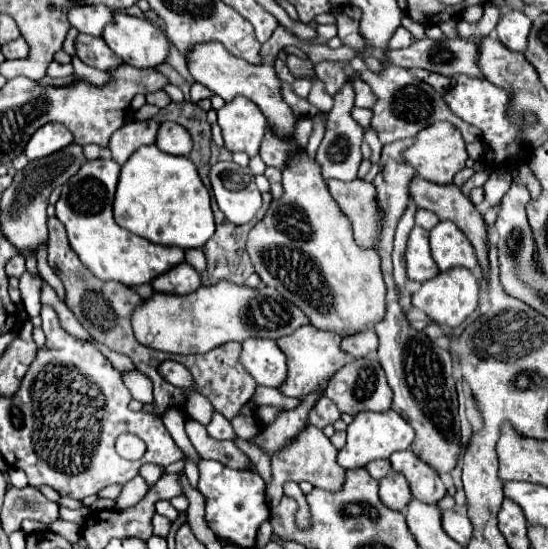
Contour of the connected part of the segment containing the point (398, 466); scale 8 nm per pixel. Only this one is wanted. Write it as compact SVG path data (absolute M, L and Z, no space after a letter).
M411 450L391 454L391 466L395 472L403 474L409 482L413 496L427 504L437 504L445 496L445 484L441 482L439 474L423 464Z

